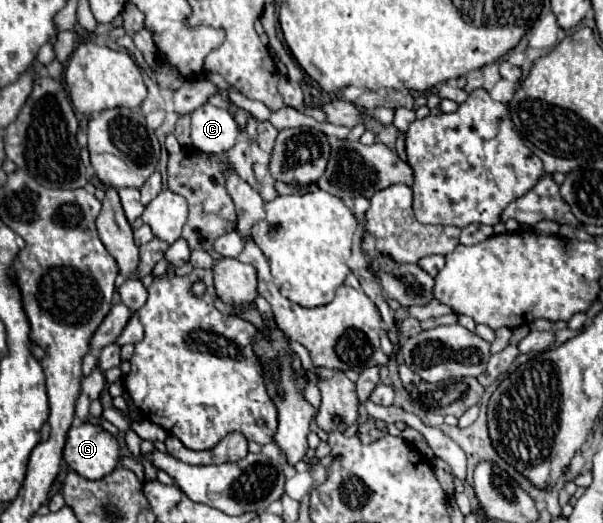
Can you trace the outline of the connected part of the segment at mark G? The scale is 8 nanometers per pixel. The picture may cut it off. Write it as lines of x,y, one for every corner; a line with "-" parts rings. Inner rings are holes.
72,425
64,445
64,461
84,479
102,479
118,465
118,441
98,425

